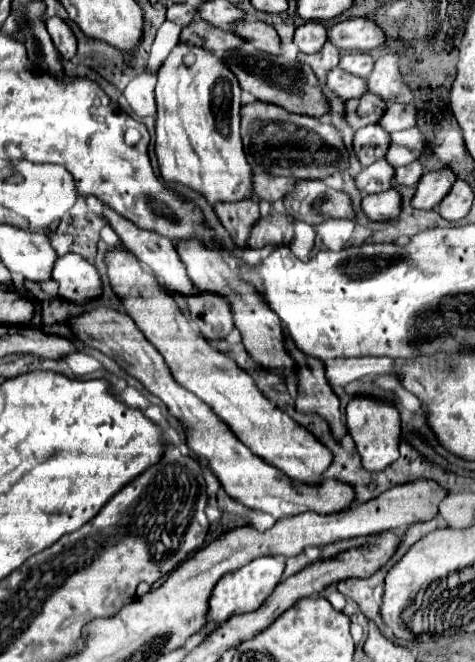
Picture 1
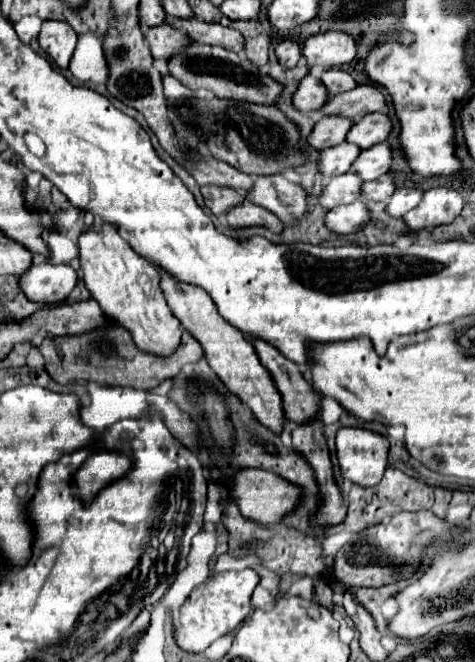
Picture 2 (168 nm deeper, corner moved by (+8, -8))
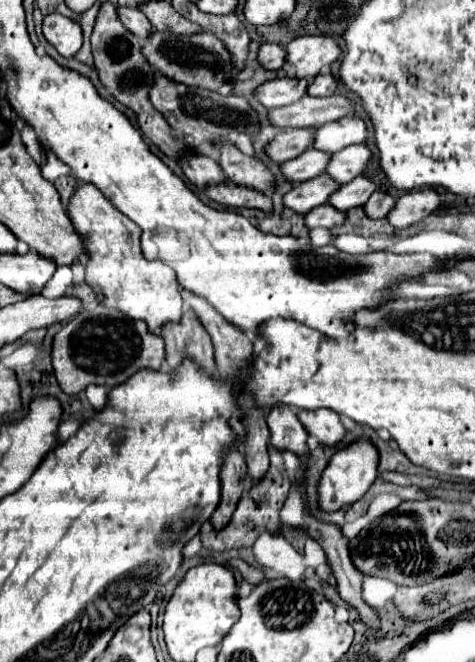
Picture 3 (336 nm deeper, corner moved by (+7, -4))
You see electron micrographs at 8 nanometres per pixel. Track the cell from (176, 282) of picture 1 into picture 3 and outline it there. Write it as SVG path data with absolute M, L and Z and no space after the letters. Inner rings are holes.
M275 404L269 410L267 416L267 426L271 432L271 444L277 450L291 450L295 454L299 452L309 452L307 450L307 432L303 428L303 424L299 422L297 414L293 410L289 410L289 406L283 404Z

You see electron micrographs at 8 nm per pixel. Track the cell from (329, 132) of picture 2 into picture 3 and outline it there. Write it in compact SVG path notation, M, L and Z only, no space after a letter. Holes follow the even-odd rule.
M287 128L277 134L277 138L267 144L267 154L275 162L287 162L301 156L307 148L311 148L315 140L317 128Z

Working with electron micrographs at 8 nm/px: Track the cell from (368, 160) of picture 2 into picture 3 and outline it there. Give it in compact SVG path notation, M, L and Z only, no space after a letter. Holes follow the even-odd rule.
M367 144L347 146L341 152L333 154L333 160L327 168L327 174L331 178L339 180L339 184L347 184L349 180L353 180L355 176L361 176L367 170L371 158L373 158L373 154L371 154Z

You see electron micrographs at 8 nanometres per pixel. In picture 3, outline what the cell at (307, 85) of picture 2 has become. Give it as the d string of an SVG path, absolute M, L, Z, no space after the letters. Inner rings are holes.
M277 78L261 84L255 94L267 108L289 106L295 100L301 100L307 94L309 82L305 78Z

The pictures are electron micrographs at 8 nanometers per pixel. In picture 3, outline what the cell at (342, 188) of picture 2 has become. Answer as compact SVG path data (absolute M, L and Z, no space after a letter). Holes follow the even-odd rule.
M323 174L323 176L317 176L315 180L295 184L295 188L285 196L285 206L299 214L307 214L311 208L327 204L331 194L335 194L339 188L341 188L339 182Z

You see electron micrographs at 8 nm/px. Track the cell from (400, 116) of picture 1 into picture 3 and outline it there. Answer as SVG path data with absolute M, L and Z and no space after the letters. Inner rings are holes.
M345 116L331 124L323 124L317 130L313 148L323 152L339 152L351 144L361 144L367 140L367 124L359 116Z

